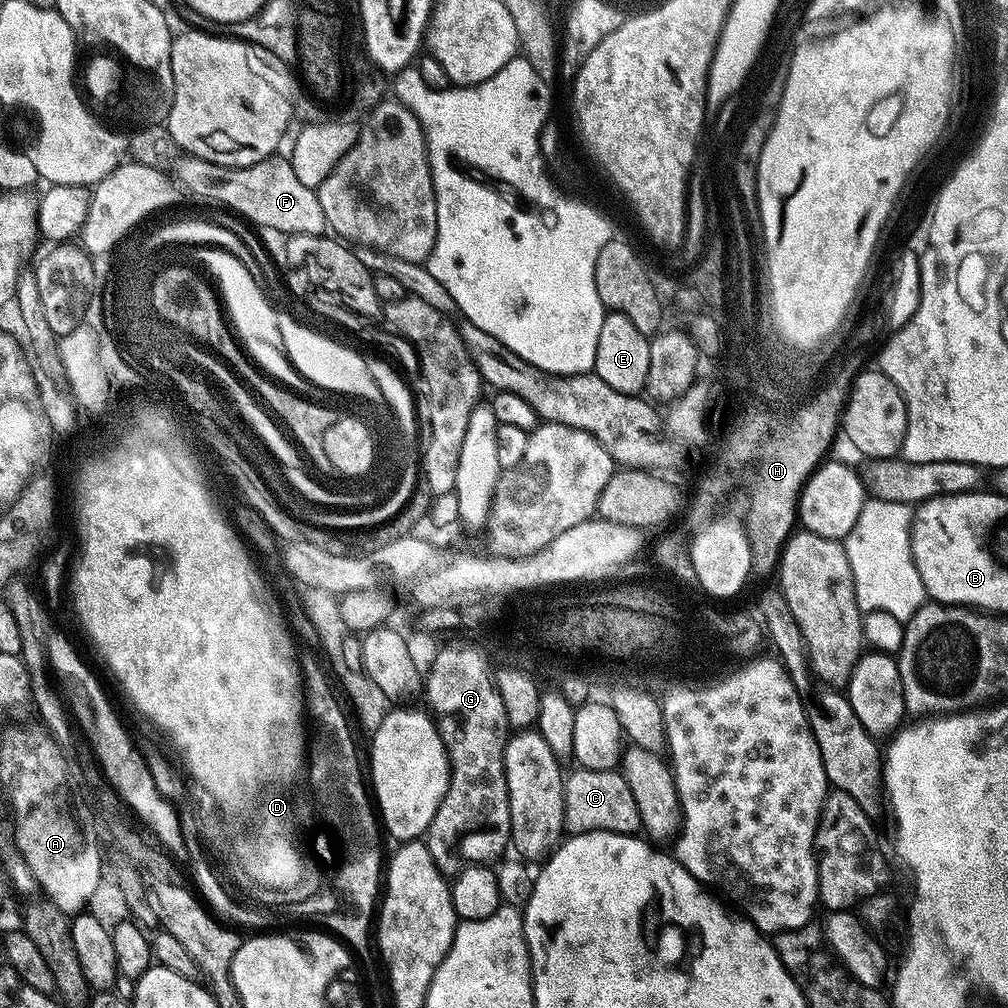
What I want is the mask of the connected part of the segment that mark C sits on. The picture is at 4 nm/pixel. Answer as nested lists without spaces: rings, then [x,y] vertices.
[[[577,767],[576,772],[568,772],[564,778],[564,826],[569,833],[578,832],[622,832],[636,834],[642,825],[638,806],[634,802],[634,794],[630,794],[630,786],[626,778],[616,770],[594,770]]]

